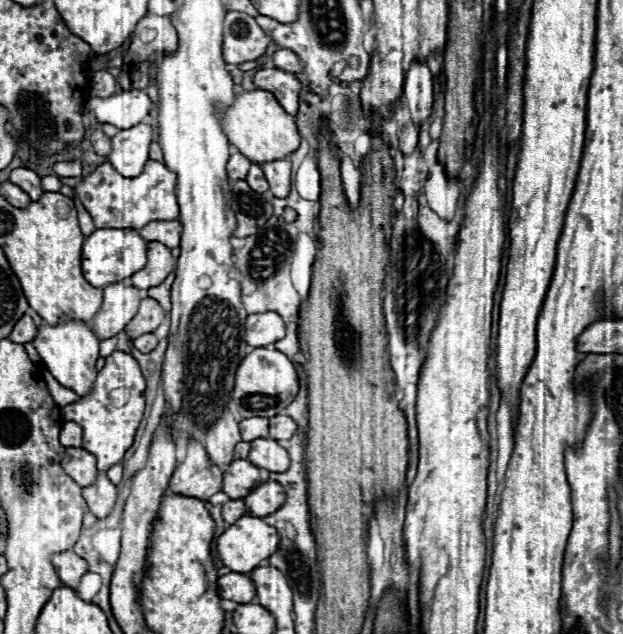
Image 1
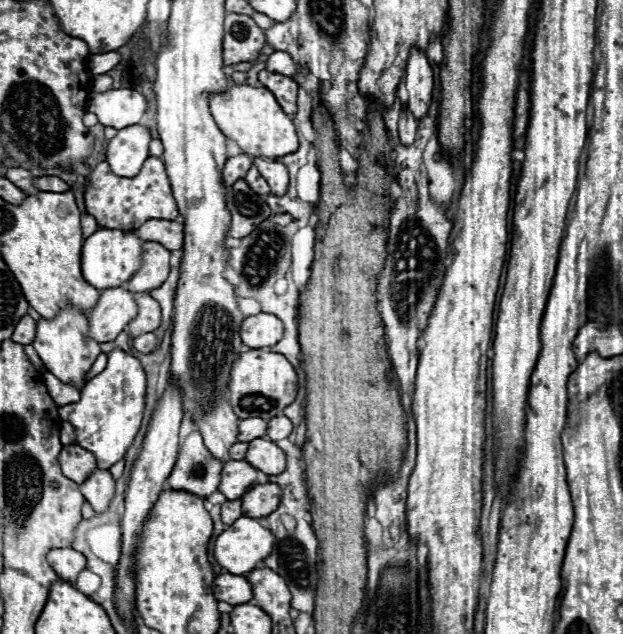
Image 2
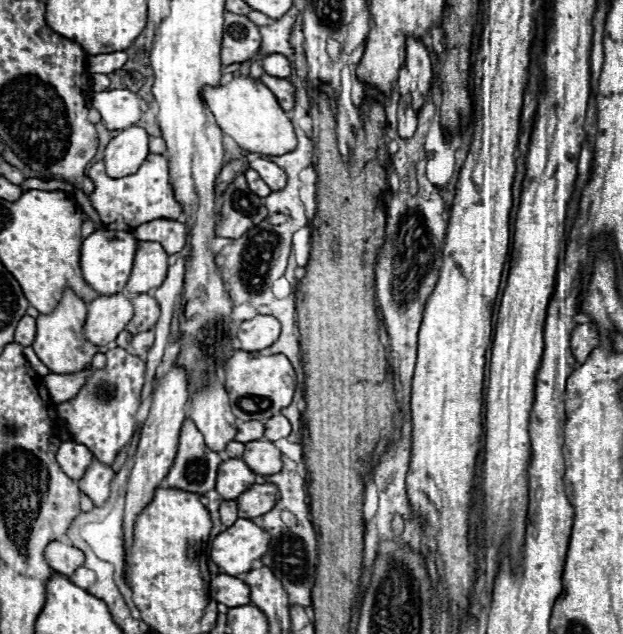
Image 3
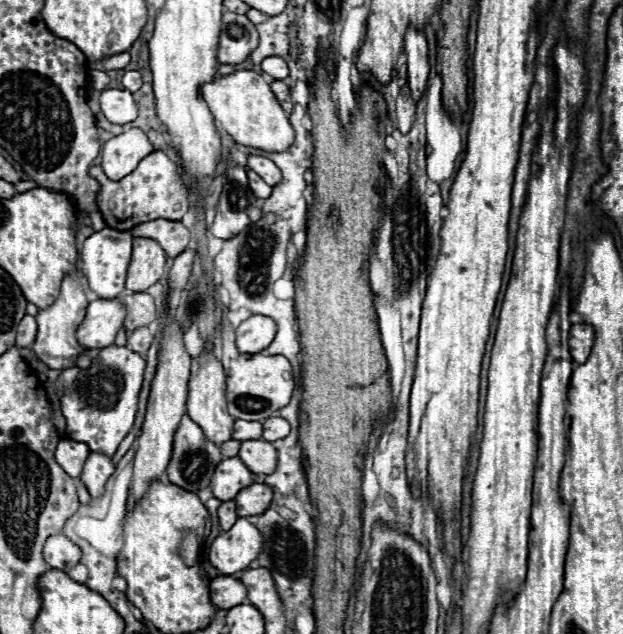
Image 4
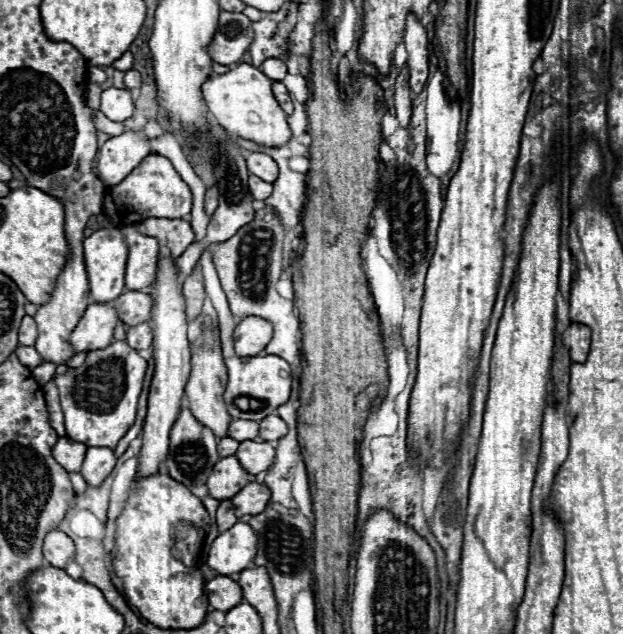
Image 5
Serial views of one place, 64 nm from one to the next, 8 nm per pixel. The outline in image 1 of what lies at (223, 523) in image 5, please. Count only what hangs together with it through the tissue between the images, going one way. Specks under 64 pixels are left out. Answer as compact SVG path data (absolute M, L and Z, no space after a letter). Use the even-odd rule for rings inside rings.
M230 500L222 506L222 516L224 516L224 522L228 522L228 524L234 524L244 514L246 514L244 500Z

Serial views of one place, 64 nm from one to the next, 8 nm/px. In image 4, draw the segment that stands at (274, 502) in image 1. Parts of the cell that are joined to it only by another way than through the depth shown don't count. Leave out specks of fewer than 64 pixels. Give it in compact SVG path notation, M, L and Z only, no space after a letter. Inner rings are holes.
M250 484L248 488L240 490L236 500L236 512L238 516L258 516L268 510L272 502L272 488L266 484Z

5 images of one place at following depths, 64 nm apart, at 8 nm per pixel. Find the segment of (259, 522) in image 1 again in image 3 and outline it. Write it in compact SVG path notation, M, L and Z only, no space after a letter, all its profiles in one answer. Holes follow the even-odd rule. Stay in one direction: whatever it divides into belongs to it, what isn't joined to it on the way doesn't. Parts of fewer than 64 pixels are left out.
M238 518L234 526L218 534L212 542L210 560L230 576L248 572L252 562L268 550L268 534L248 518Z

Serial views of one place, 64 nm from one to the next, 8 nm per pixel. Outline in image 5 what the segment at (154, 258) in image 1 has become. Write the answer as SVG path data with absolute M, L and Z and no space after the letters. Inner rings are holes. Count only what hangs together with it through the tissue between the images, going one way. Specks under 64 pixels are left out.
M136 224L122 226L124 242L128 244L128 262L126 262L126 290L144 290L156 278L156 264L160 246L158 240L138 232Z

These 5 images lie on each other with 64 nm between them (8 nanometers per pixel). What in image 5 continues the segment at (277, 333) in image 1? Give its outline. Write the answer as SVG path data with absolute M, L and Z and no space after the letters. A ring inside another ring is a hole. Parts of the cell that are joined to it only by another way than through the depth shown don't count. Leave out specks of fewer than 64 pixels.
M250 316L234 328L234 350L238 356L256 356L272 338L272 324Z

